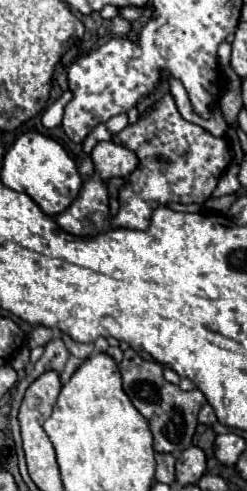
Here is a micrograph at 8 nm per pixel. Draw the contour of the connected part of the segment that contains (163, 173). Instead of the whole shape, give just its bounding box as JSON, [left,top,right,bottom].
[113,96,229,230]

